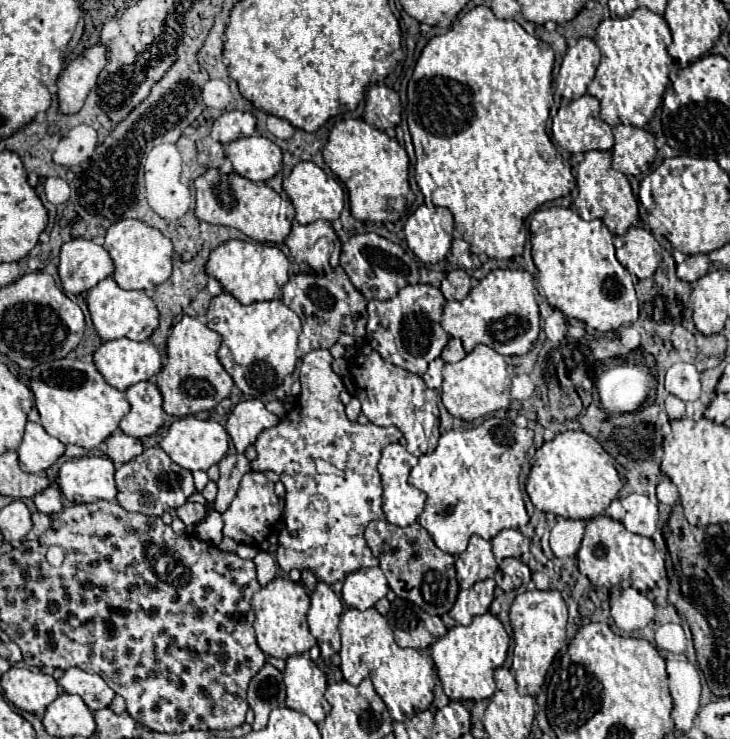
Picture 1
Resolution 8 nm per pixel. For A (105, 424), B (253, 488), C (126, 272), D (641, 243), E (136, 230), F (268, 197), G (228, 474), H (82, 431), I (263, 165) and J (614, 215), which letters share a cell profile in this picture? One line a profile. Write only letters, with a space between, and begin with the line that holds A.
A H
B
C E
D
F
G
I
J

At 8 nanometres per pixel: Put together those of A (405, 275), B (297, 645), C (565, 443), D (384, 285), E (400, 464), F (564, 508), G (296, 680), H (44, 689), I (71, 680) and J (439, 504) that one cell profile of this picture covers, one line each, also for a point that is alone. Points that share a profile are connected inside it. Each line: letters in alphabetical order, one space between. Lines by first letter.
A D
B
C F
E
G
H
I
J

